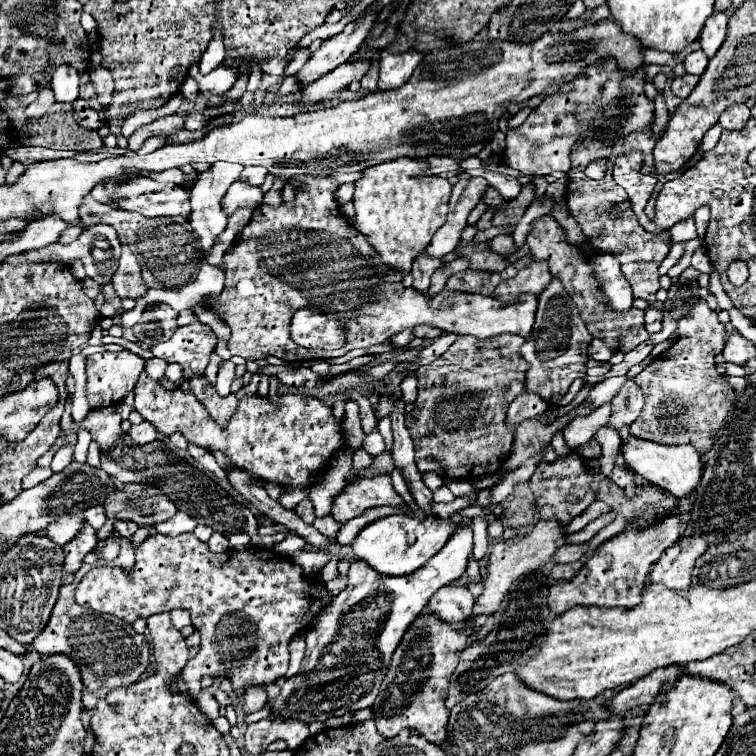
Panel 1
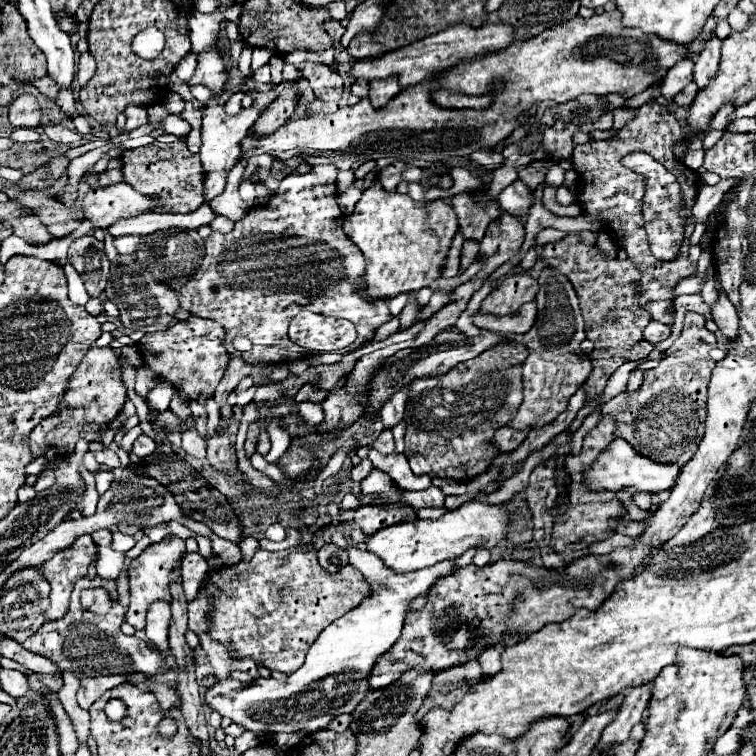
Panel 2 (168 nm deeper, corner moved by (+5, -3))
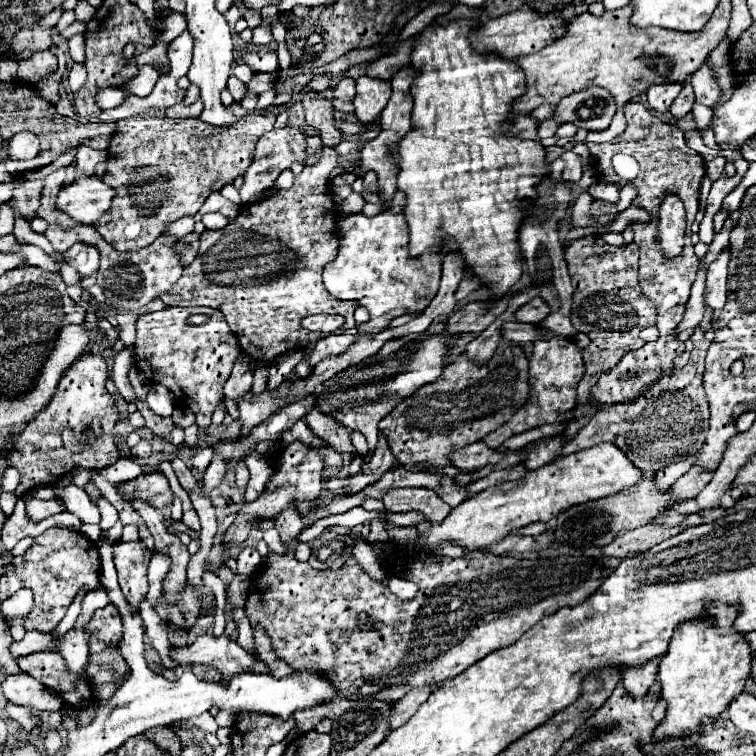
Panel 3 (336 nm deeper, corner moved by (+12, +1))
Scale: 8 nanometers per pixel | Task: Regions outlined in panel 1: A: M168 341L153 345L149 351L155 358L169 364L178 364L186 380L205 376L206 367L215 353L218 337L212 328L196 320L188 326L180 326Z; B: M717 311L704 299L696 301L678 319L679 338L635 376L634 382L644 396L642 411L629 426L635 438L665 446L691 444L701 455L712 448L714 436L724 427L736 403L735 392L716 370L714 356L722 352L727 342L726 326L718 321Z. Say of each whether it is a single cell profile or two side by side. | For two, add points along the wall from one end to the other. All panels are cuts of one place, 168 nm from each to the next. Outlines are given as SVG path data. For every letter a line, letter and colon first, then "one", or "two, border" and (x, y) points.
A: one
B: one

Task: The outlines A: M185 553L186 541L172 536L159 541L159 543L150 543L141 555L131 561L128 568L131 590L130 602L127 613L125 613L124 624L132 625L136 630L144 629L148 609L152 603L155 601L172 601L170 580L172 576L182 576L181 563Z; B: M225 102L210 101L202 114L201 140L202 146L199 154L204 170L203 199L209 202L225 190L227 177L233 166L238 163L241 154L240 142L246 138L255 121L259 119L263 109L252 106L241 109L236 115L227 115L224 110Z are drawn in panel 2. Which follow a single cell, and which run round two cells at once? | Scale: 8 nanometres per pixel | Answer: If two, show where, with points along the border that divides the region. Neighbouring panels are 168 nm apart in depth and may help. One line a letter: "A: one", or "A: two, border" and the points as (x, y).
A: one
B: one

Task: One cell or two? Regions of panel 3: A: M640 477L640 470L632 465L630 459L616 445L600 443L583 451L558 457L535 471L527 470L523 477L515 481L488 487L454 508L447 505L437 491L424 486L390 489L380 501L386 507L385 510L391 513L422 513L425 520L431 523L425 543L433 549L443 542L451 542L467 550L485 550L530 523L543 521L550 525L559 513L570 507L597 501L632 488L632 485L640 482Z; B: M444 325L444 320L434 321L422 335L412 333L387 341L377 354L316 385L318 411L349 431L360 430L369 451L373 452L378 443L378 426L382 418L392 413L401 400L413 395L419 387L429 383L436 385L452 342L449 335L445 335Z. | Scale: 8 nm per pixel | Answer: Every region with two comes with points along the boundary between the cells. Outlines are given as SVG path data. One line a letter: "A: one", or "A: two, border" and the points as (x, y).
A: two, border (453, 508), (440, 522), (431, 524)
B: one

